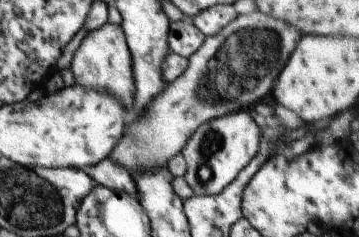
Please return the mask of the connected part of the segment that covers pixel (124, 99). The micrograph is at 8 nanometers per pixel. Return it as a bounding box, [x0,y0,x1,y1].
[71,22,135,111]

